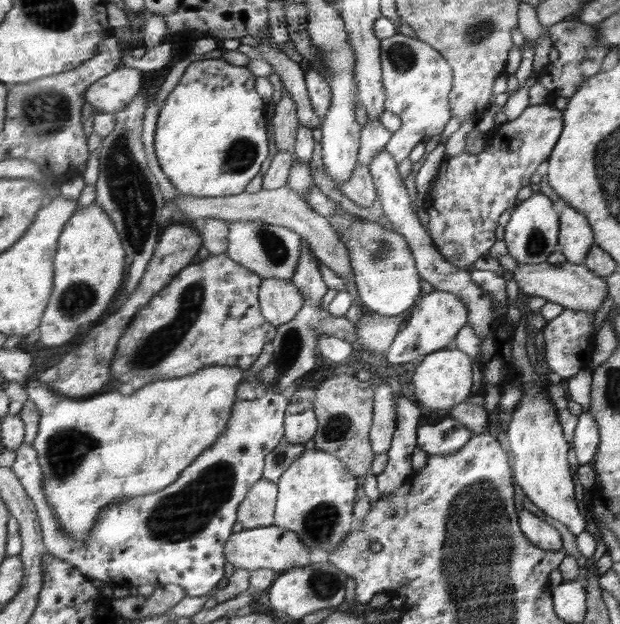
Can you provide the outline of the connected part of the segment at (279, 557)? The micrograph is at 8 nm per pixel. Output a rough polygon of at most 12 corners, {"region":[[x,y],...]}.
{"region":[[243,529],[224,544],[229,564],[254,571],[311,564],[291,529]]}

